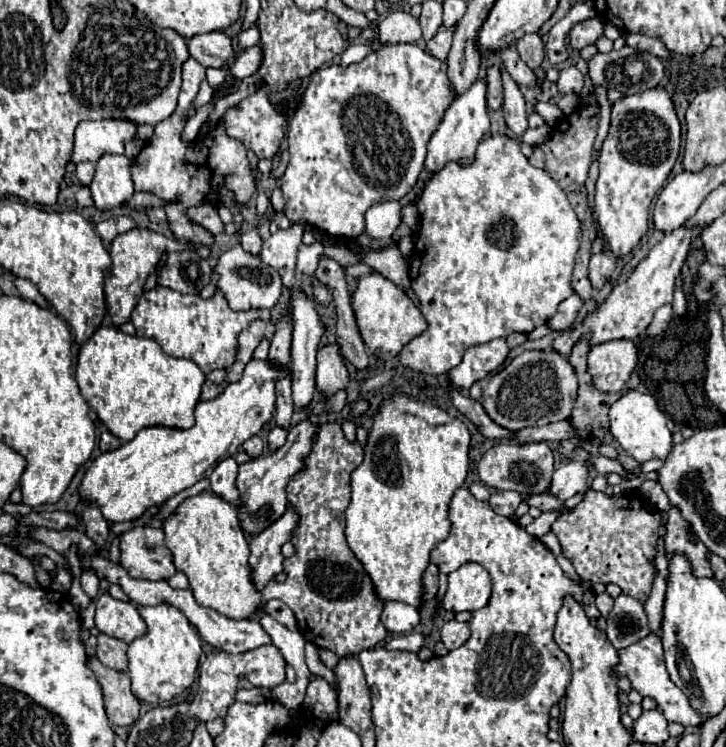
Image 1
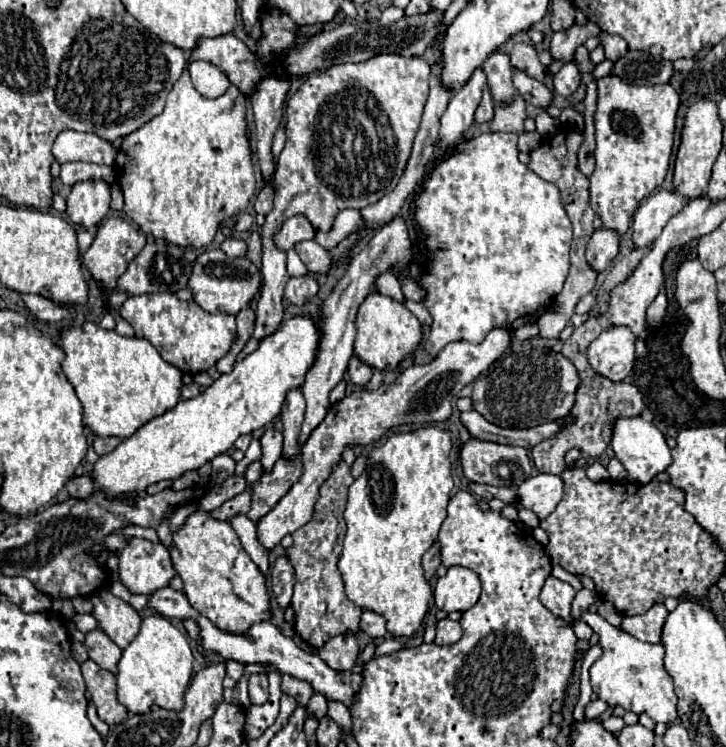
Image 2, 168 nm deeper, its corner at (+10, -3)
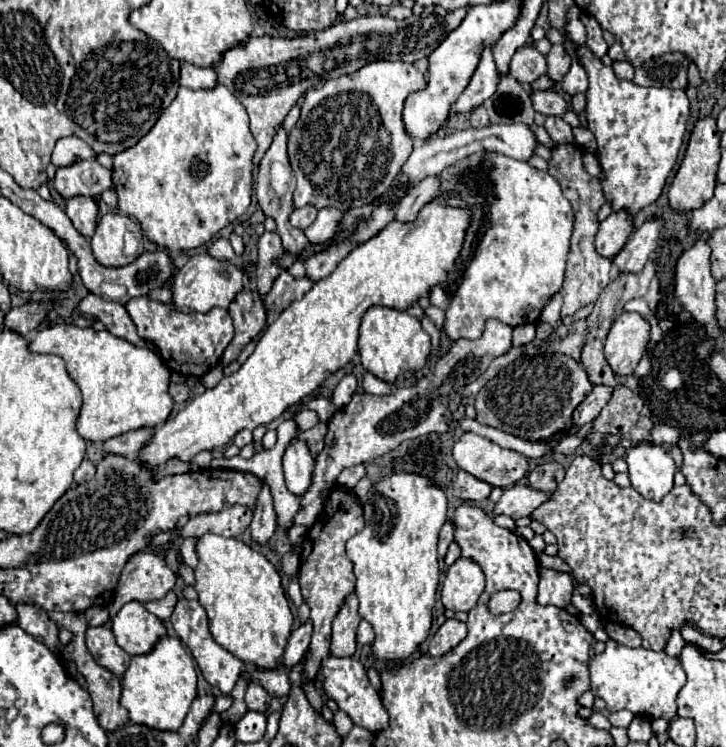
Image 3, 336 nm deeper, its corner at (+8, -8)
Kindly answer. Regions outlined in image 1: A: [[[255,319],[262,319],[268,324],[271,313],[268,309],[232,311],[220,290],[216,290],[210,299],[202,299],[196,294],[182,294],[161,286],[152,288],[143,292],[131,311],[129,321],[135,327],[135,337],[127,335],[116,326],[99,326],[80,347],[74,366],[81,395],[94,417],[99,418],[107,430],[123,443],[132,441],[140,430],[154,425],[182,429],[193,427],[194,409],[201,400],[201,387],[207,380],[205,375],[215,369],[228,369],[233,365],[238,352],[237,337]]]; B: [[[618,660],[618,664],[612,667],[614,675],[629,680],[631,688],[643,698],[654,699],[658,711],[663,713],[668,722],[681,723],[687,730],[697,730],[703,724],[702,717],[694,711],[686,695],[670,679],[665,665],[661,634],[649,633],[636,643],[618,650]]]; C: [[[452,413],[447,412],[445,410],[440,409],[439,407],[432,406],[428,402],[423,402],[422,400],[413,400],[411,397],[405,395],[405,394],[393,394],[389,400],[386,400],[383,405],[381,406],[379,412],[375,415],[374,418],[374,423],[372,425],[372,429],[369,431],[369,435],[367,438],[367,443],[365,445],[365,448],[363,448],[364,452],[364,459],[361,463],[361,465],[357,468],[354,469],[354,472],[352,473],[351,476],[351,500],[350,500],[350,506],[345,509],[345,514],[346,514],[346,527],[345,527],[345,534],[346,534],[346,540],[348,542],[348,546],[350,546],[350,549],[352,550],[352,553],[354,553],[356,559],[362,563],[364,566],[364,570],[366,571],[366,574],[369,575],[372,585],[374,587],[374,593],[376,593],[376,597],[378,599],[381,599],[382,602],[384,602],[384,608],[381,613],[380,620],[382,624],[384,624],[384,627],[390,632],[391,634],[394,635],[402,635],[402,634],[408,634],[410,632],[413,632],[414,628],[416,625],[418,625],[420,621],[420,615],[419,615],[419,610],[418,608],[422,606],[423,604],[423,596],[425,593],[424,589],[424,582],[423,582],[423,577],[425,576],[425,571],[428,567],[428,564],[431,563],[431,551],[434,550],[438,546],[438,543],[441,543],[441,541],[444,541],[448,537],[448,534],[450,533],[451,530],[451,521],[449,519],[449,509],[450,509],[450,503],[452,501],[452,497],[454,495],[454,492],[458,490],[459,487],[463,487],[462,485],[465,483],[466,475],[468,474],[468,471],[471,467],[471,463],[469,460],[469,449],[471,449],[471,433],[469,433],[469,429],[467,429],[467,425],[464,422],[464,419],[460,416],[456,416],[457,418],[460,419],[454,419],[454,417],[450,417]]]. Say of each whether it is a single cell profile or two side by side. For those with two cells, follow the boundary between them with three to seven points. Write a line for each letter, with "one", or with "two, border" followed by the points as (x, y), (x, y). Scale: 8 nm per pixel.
A: two, border (136, 336), (151, 338), (171, 356), (189, 358), (205, 374)
B: one
C: two, border (384, 602), (387, 600), (397, 600), (417, 608)

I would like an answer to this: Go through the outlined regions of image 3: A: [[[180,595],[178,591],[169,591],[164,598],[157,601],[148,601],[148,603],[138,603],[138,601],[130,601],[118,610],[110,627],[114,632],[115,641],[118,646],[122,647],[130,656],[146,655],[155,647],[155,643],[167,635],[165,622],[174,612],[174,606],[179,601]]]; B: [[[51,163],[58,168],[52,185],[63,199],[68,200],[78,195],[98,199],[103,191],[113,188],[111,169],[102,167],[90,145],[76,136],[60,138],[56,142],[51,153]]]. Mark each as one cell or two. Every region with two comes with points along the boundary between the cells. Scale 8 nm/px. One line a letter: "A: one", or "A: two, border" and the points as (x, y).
A: two, border (144, 604), (143, 606), (147, 610), (164, 622)
B: two, border (95, 158), (82, 159), (58, 168)

